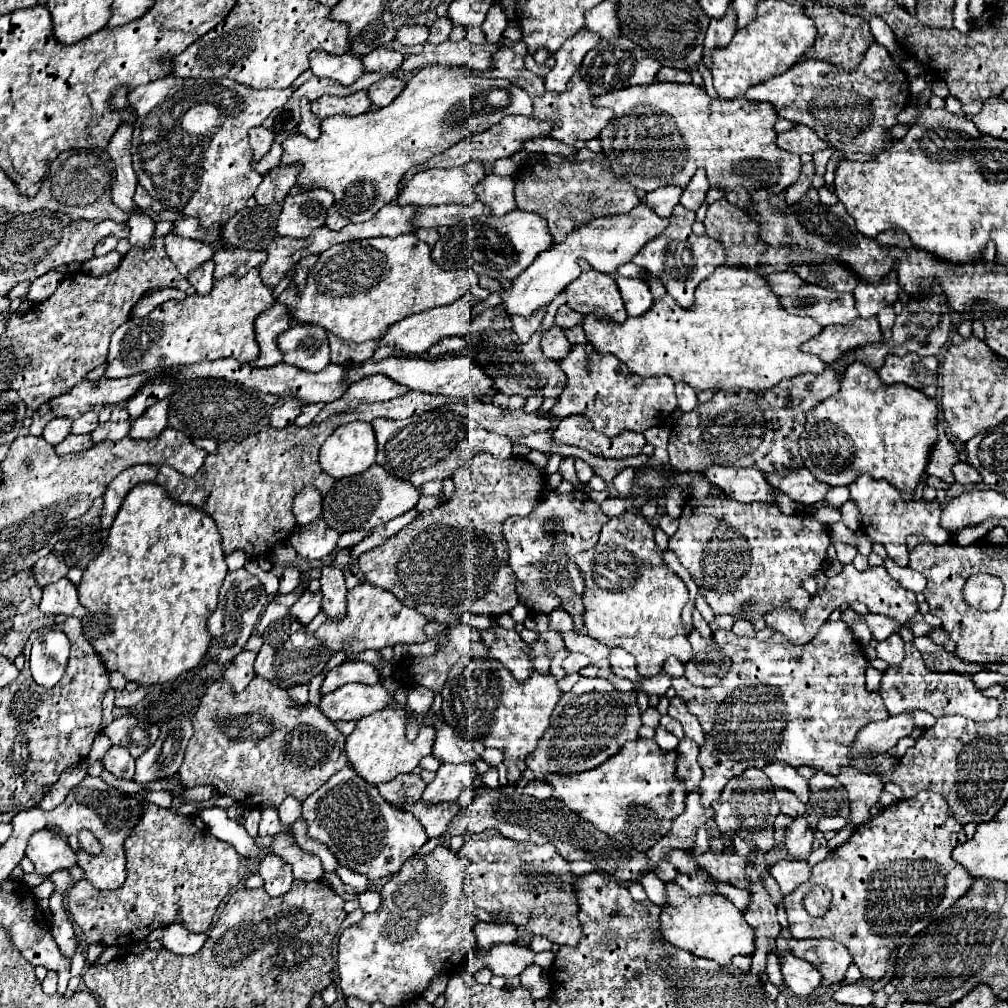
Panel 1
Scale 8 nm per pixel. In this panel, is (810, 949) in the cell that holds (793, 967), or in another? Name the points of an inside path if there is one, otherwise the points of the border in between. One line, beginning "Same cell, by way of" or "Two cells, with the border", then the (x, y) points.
Two cells, with the border (784, 950), (791, 952), (798, 958), (811, 962), (822, 973), (821, 986), (816, 988), (815, 991)

